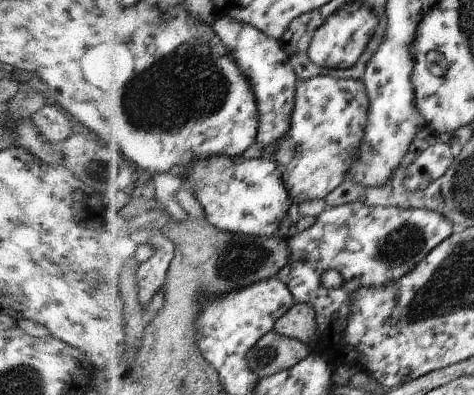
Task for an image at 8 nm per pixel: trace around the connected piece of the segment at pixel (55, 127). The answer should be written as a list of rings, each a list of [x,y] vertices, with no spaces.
[[[46,104],[32,115],[37,130],[42,132],[53,144],[64,141],[72,135],[72,123],[66,119],[66,112],[61,107]]]

